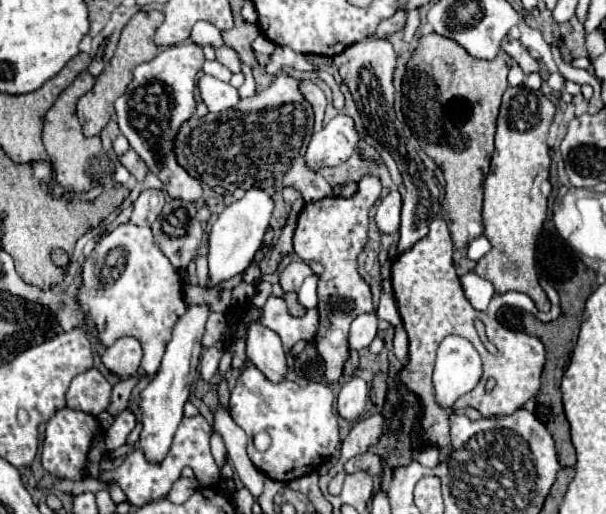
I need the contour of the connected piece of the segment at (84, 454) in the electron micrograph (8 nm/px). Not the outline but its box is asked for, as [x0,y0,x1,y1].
[42,409,102,481]

